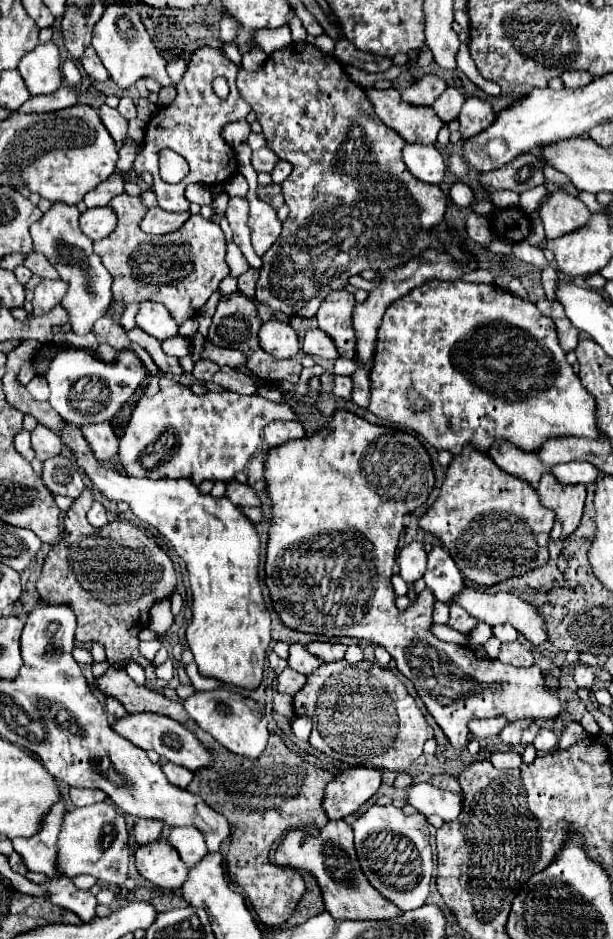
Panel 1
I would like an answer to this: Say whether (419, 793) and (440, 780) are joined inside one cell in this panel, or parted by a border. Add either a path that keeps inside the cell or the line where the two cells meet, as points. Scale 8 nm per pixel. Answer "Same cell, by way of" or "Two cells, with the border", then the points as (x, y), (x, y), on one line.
Two cells, with the border (429, 783), (433, 784), (436, 788), (443, 788), (446, 790), (451, 790), (452, 792), (456, 792), (457, 794), (462, 794), (463, 802)

